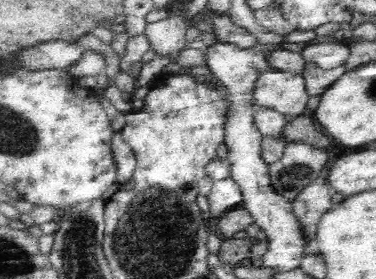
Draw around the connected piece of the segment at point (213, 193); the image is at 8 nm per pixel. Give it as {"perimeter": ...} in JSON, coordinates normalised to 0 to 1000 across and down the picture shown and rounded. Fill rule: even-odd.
{"perimeter":[[[620,634],[569,645],[553,695],[556,771],[588,778],[596,760],[625,749],[644,731],[644,688]]]}

